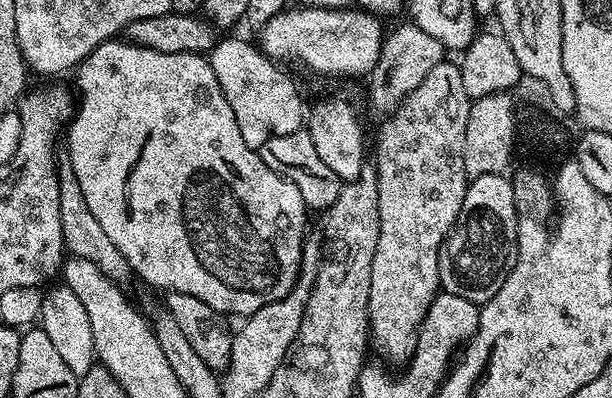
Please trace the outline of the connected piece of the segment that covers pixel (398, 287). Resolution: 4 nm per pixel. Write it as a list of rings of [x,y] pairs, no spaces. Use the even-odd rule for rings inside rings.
[[[445,60],[409,92],[409,96],[396,109],[394,114],[386,119],[387,122],[379,130],[379,135],[375,138],[375,163],[373,169],[375,178],[379,181],[379,235],[377,236],[377,252],[373,256],[373,276],[369,276],[369,304],[367,305],[367,320],[369,323],[369,334],[373,339],[373,346],[380,350],[386,361],[406,363],[414,354],[419,339],[419,326],[425,320],[429,308],[433,304],[435,295],[440,293],[439,284],[439,251],[443,249],[443,242],[447,239],[456,220],[461,212],[461,204],[468,201],[467,185],[469,179],[465,172],[465,123],[469,121],[469,108],[471,107],[472,98],[465,92],[465,84],[461,84],[461,72],[458,65],[451,60]]]

